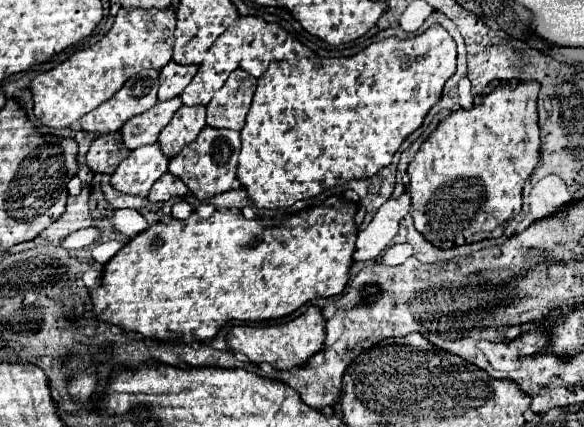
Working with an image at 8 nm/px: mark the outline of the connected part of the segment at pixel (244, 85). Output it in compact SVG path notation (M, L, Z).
M237 68L207 104L207 124L213 128L241 130L257 86L257 78Z

